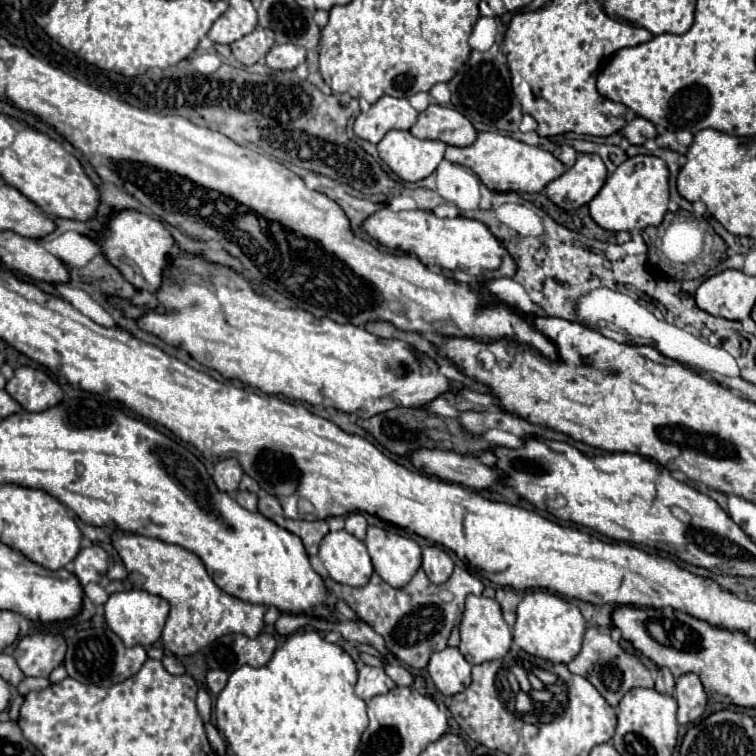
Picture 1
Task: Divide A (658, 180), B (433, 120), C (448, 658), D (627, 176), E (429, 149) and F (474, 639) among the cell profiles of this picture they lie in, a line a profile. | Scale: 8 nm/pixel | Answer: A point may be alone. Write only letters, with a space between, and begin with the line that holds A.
A D
B
C
E
F

